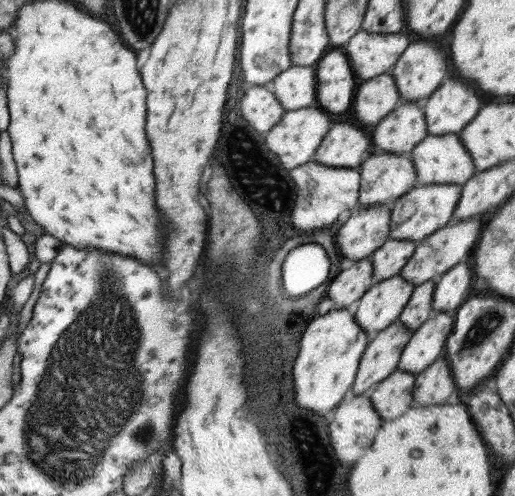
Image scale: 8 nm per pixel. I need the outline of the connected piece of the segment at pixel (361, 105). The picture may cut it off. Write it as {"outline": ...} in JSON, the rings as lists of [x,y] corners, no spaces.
{"outline":[[[387,72],[358,83],[350,108],[355,112],[355,124],[370,131],[399,103],[395,81]]]}

